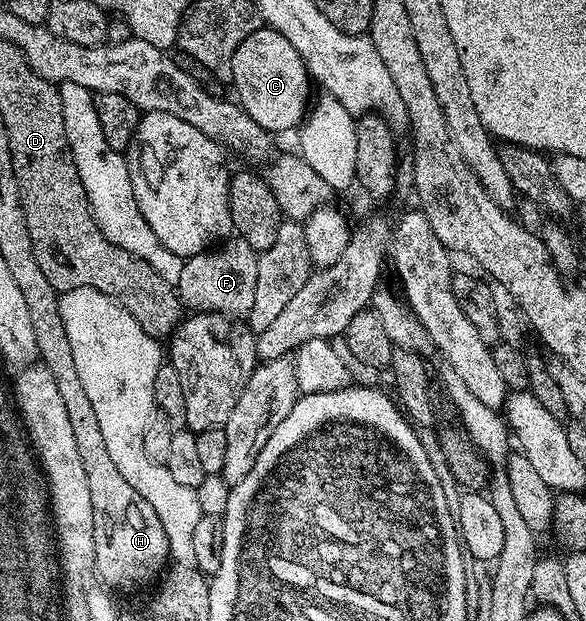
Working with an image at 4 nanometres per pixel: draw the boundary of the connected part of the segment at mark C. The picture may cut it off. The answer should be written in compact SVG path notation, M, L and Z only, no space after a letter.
M269 28L252 32L236 48L231 60L232 88L238 93L236 101L248 112L248 116L252 116L252 120L256 120L256 124L260 124L260 128L279 132L278 130L292 128L294 130L302 125L308 114L308 103L311 101L312 79L300 52L296 52L296 48L281 32Z

